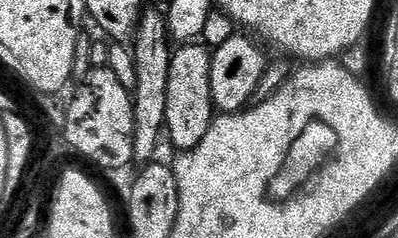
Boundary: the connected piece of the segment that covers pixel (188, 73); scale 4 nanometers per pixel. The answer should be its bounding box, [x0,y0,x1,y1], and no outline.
[165,44,217,151]

